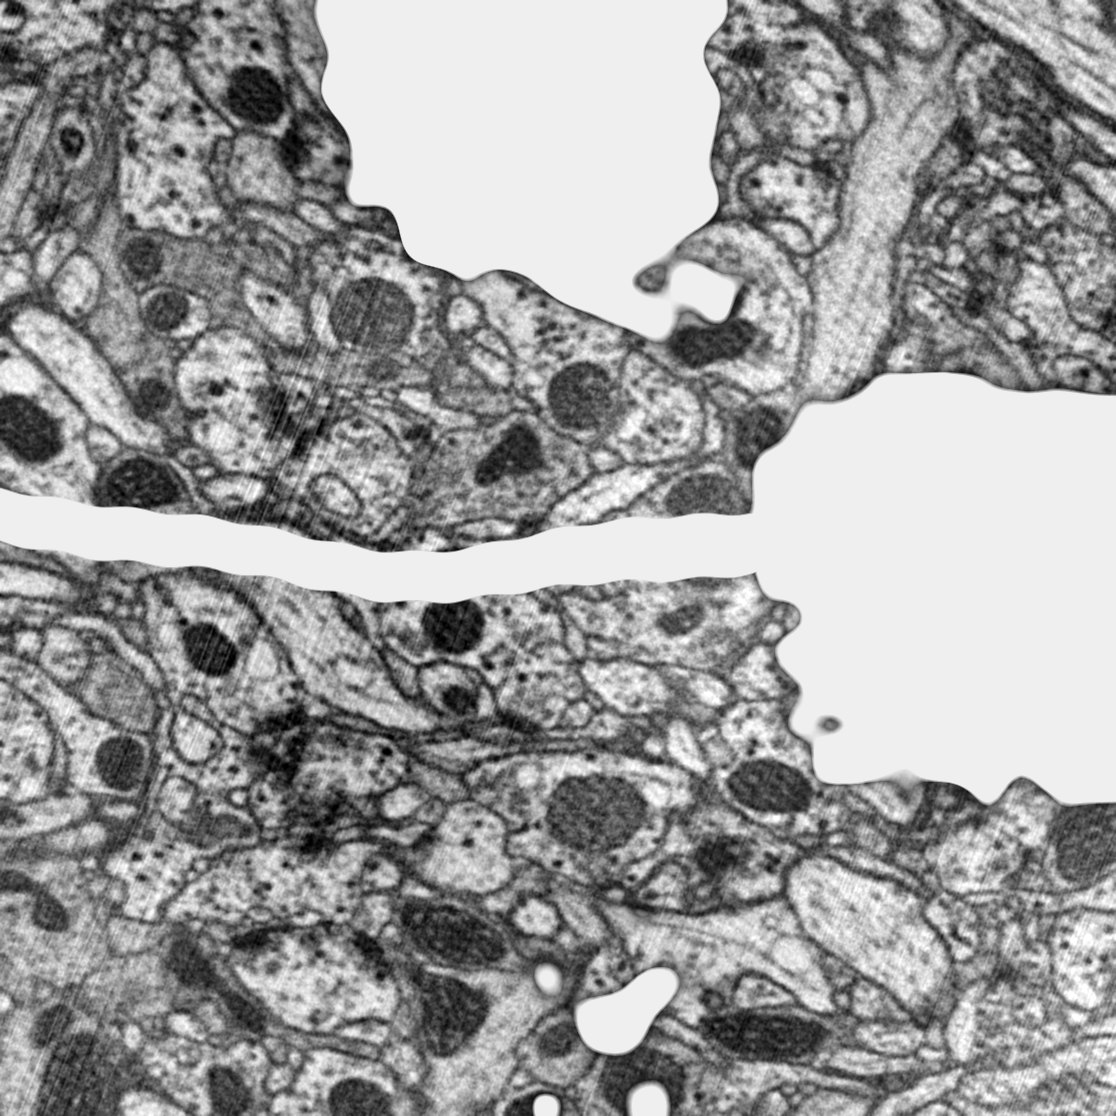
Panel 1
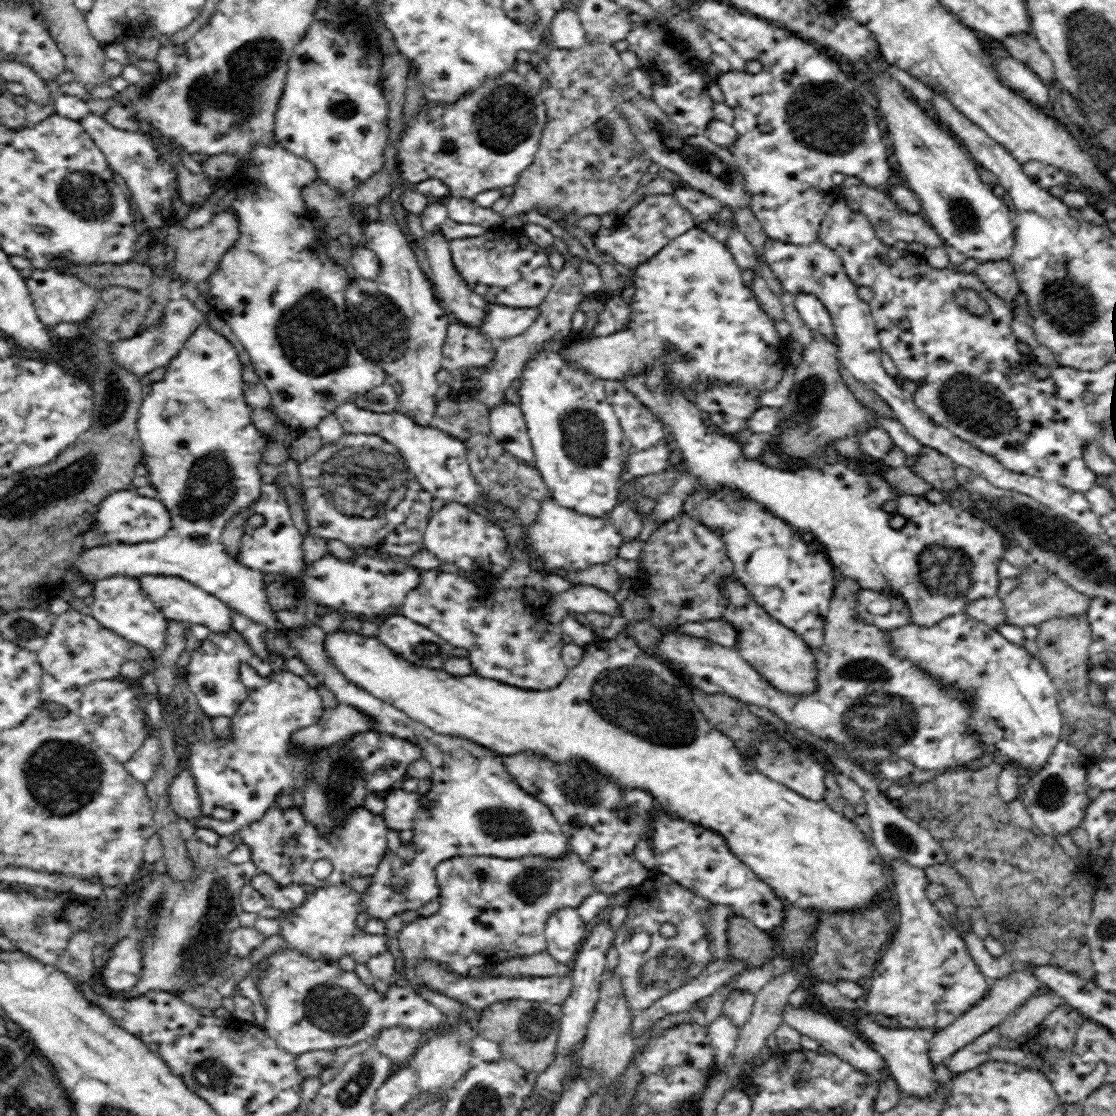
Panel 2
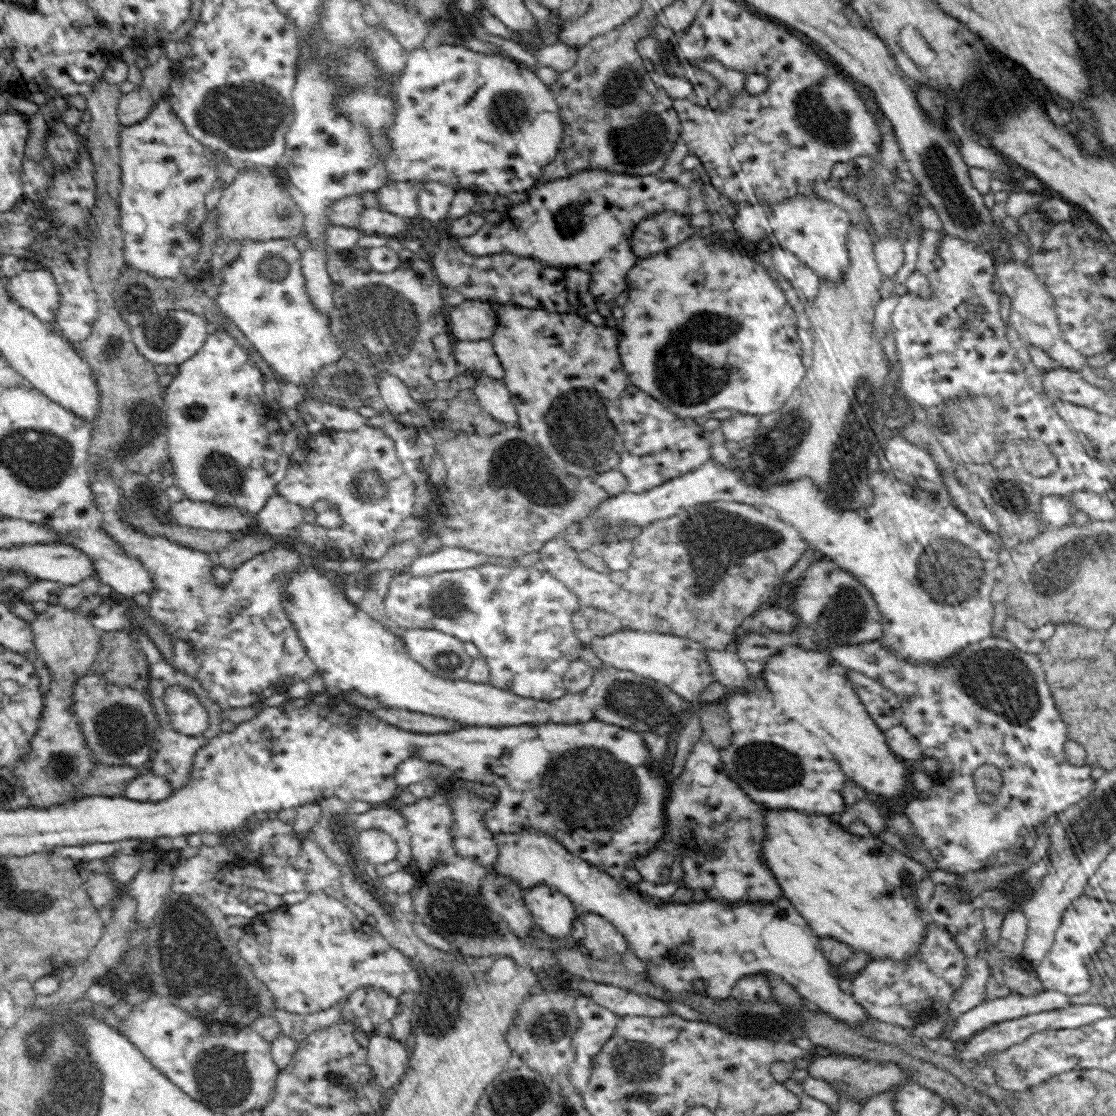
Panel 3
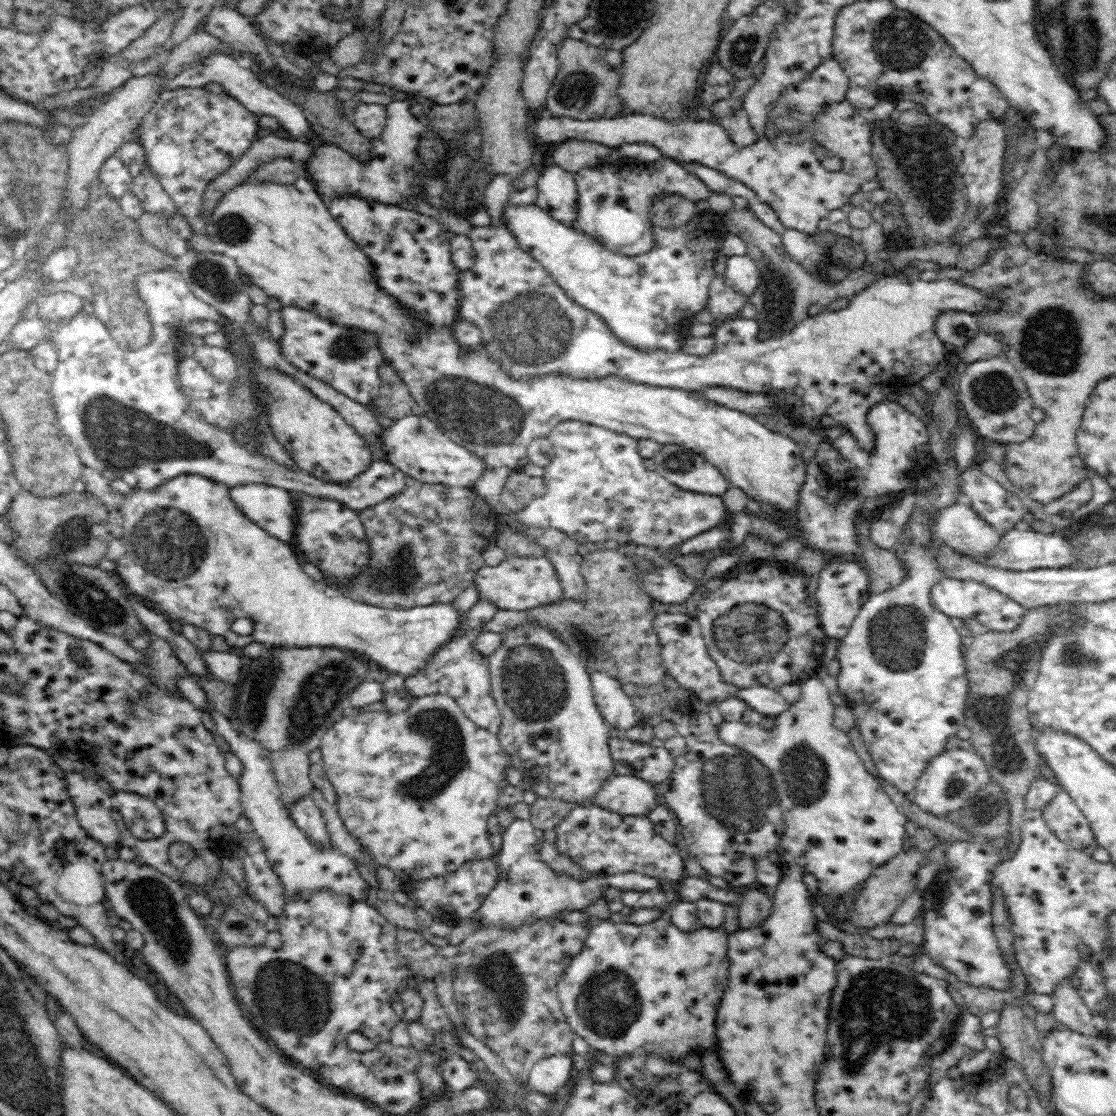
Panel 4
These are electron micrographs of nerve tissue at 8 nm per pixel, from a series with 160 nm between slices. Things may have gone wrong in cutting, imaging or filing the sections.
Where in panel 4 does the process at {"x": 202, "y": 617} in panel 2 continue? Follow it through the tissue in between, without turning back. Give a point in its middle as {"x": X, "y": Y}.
{"x": 958, "y": 526}

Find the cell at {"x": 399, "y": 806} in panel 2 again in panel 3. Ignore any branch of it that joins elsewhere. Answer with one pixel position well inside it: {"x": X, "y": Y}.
{"x": 391, "y": 820}

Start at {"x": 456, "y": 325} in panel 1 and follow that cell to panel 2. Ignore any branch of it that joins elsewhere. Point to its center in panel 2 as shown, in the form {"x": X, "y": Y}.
{"x": 501, "y": 323}

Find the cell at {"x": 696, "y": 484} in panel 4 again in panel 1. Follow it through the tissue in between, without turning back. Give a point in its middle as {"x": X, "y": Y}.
{"x": 445, "y": 687}

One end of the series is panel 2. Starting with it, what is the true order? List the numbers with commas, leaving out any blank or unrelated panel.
2, 4, 3, 1

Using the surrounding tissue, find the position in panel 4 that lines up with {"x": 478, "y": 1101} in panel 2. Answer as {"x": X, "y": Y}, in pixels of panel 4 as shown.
{"x": 639, "y": 15}

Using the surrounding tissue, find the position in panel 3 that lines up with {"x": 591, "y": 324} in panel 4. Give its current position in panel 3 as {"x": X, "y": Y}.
{"x": 525, "y": 792}

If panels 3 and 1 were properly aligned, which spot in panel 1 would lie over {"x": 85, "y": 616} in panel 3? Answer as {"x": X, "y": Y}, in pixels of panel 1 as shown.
{"x": 84, "y": 646}

